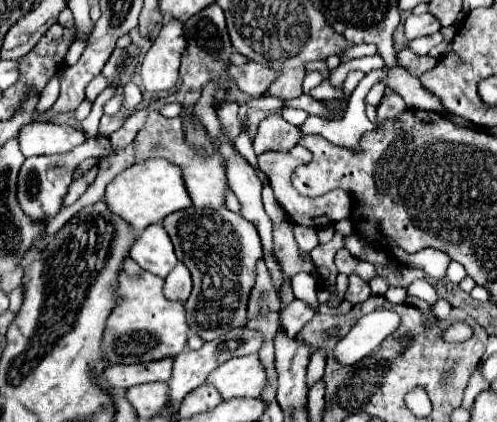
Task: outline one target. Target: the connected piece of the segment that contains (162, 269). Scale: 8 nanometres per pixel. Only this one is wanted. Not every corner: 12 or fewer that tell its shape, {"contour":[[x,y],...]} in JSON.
{"contour":[[149,225],[129,257],[167,277],[177,265],[165,229]]}

